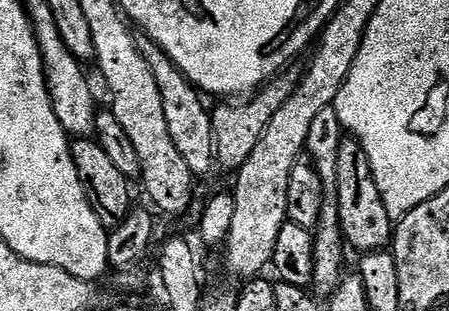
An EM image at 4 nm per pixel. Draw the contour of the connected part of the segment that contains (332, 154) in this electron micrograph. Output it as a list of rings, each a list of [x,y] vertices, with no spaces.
[[[334,106],[325,108],[313,120],[309,128],[309,140],[307,141],[306,157],[321,176],[323,181],[323,201],[319,207],[319,225],[315,227],[315,247],[313,248],[313,286],[316,291],[327,290],[334,292],[339,282],[345,277],[343,270],[343,250],[345,251],[345,239],[343,229],[339,226],[339,201],[334,188],[337,184],[337,152],[341,148],[345,137],[345,131]]]

